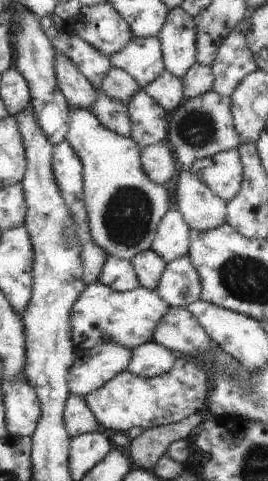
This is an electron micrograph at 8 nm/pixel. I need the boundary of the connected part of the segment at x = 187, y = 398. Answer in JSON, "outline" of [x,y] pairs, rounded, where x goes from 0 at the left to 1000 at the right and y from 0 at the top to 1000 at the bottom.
{"outline":[[[657,736],[653,755],[623,775],[541,788],[463,769],[444,773],[425,786],[396,792],[396,798],[384,798],[369,809],[328,817],[313,823],[313,832],[336,857],[343,857],[351,869],[362,873],[373,894],[470,900],[493,888],[563,892],[619,886],[634,879],[660,879],[668,873],[690,871],[709,863],[754,863],[754,857],[765,857],[765,832],[772,830],[780,807],[776,773],[739,753],[698,748]]]}

